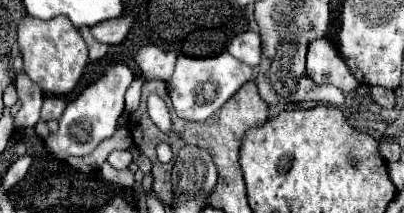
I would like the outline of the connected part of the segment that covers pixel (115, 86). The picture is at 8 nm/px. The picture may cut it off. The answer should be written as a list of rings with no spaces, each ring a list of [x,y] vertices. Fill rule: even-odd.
[[[112,65],[106,75],[102,75],[94,85],[86,87],[80,97],[70,101],[60,117],[60,129],[46,139],[46,151],[54,157],[62,159],[68,155],[84,157],[90,155],[100,141],[106,137],[112,137],[118,125],[118,117],[124,111],[124,93],[128,85],[132,83],[134,73],[128,69],[128,65]]]

